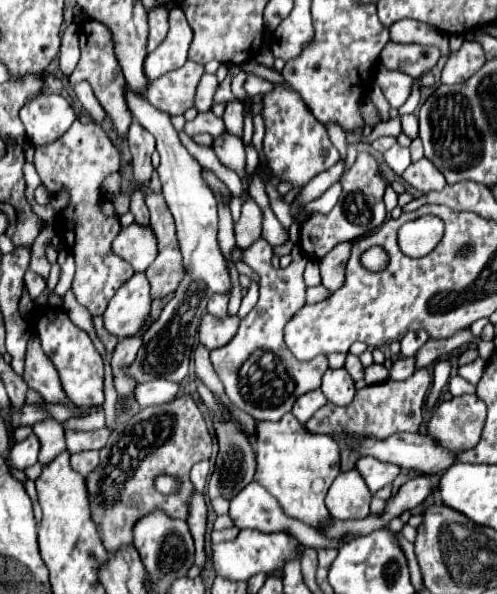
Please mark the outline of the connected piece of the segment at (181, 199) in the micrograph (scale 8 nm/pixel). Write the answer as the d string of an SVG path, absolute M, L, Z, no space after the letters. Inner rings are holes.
M127 91L127 105L133 117L157 139L157 151L161 155L161 165L157 167L157 173L163 185L163 197L177 225L177 239L181 241L181 255L185 267L185 275L173 299L163 307L159 319L153 321L143 333L143 345L135 357L135 363L127 367L127 375L131 375L135 383L145 383L151 379L181 383L189 373L189 355L207 301L213 293L231 291L229 271L217 245L217 203L211 189L203 181L201 165L181 145L177 131L169 121L169 115L157 111L143 95L135 95L133 91Z

